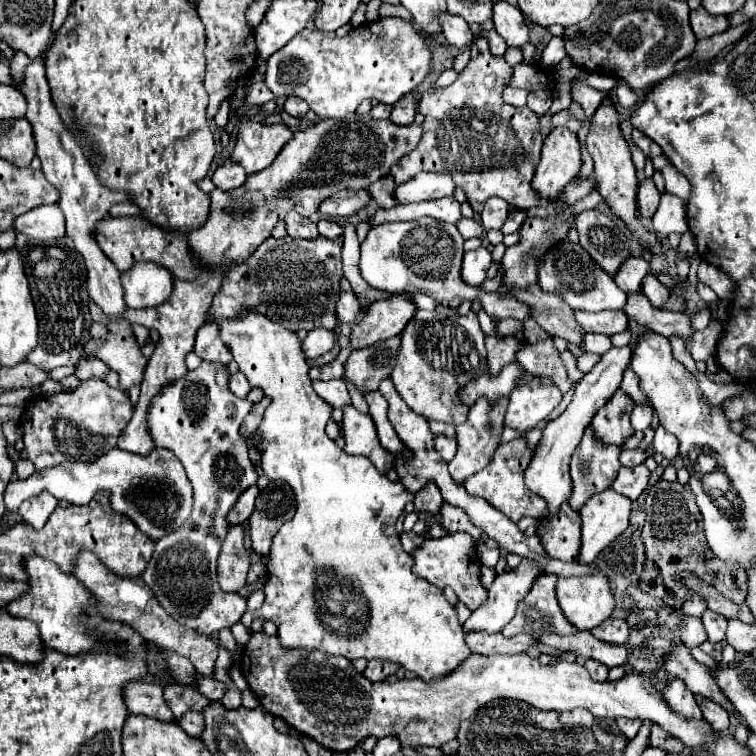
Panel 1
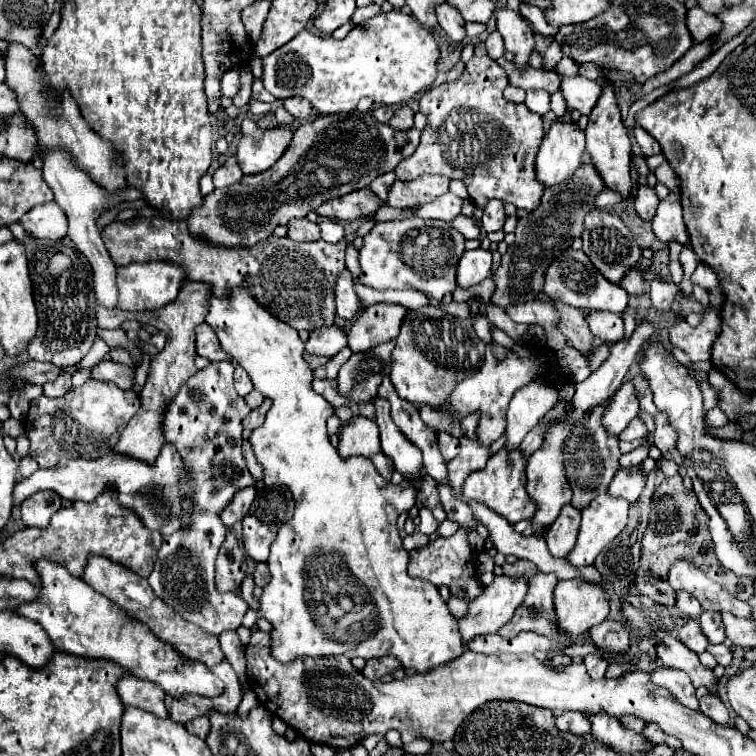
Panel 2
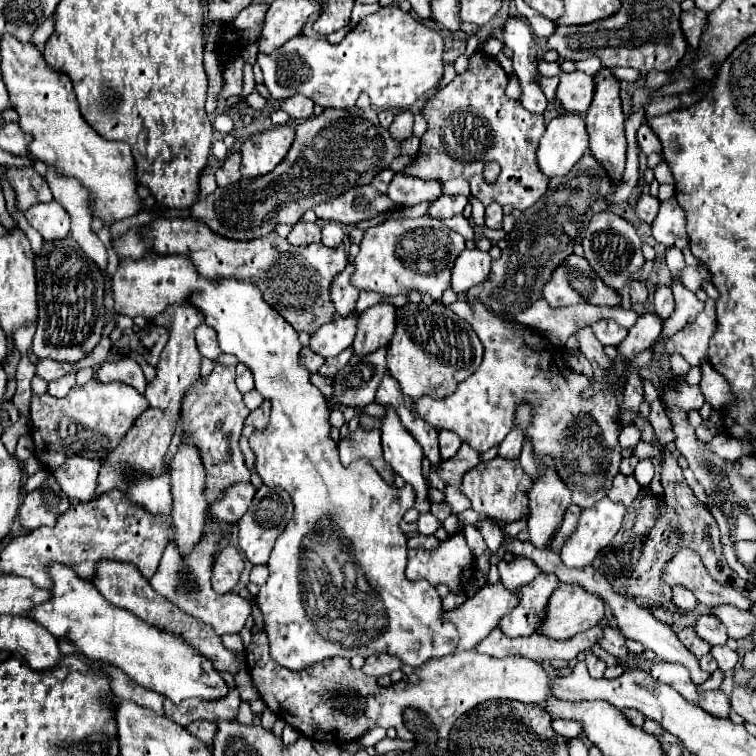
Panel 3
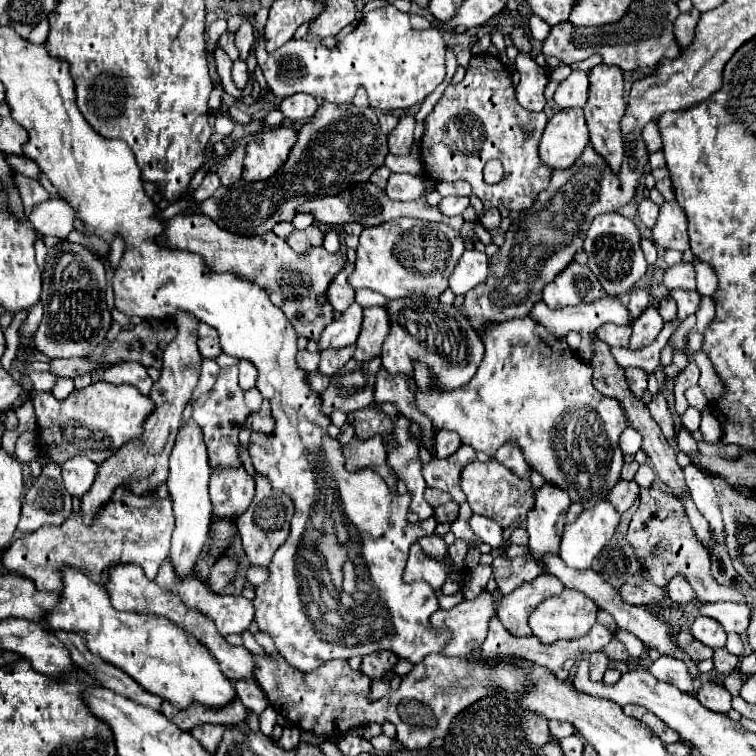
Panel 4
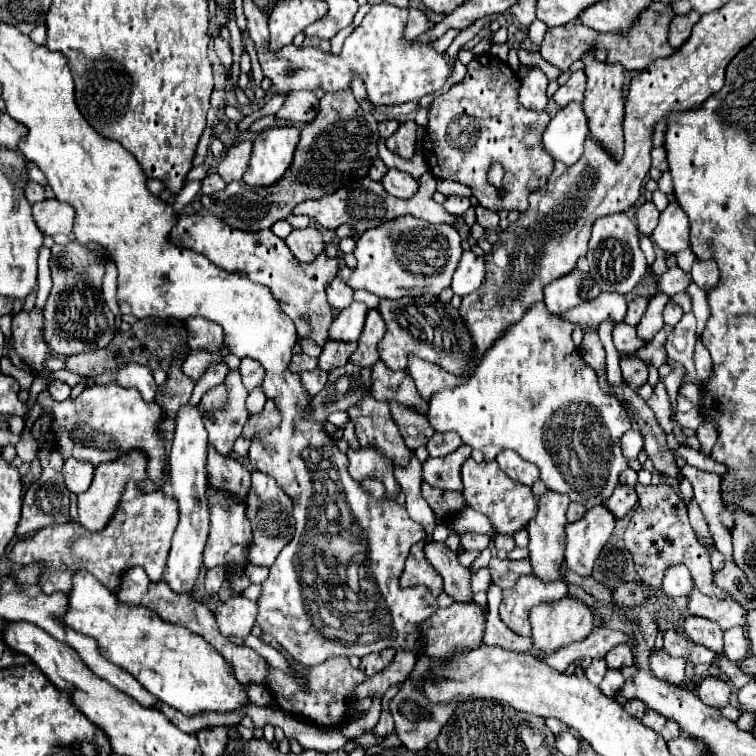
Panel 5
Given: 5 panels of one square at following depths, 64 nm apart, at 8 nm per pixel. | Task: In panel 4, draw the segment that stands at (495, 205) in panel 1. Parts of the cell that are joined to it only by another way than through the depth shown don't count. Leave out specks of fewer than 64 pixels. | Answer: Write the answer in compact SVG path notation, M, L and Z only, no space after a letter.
M494 208L484 210L484 212L482 212L482 216L480 216L480 224L482 224L486 230L498 228L498 226L500 226L500 212L496 212Z

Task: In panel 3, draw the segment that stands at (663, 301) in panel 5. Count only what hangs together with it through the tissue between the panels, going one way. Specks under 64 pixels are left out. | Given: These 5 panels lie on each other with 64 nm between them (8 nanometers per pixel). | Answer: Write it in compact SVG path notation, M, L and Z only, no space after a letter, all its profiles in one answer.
M646 312L642 316L638 316L638 320L632 326L632 330L628 332L626 340L618 346L620 356L614 360L614 370L618 370L618 374L624 374L626 372L624 360L650 348L656 342L656 338L660 336L660 330L662 330L662 320L656 314Z

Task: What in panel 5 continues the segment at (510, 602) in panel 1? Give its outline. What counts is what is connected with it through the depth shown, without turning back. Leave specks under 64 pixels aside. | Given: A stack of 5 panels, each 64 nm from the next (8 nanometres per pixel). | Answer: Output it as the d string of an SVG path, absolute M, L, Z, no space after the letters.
M476 602L472 604L452 604L450 608L438 608L428 622L420 624L420 636L422 636L422 654L434 656L434 658L448 658L454 654L454 650L472 650L482 642L484 634L484 622L486 614L480 610Z

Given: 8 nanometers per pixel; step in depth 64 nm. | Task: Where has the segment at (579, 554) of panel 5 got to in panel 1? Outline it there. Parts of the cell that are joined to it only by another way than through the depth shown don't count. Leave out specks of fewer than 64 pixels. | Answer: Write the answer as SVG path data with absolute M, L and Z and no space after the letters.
M614 490L594 494L584 508L582 516L582 544L578 564L592 564L596 556L628 528L630 500Z

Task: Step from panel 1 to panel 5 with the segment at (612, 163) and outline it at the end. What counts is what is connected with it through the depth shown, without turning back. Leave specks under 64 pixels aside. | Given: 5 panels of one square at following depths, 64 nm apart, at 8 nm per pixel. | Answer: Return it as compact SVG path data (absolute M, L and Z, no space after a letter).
M588 52L580 58L584 62L584 72L588 76L588 86L584 92L584 112L588 116L590 134L602 142L606 150L610 150L614 156L620 156L622 148L622 118L624 118L624 66L620 64L608 64L608 62L596 62L594 52Z

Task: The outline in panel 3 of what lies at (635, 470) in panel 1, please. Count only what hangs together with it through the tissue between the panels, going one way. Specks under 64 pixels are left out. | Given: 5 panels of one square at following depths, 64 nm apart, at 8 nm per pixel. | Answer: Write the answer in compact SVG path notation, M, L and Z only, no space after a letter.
M618 474L614 478L614 484L608 492L608 498L612 502L618 502L618 504L624 504L626 508L636 500L636 496L640 494L640 486L636 482L634 476L624 476L624 474Z

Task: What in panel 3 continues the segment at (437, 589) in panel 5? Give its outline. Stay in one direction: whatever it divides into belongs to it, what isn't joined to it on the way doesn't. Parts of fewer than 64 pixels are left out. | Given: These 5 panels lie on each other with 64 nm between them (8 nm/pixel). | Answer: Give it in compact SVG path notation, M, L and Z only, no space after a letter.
M454 534L452 538L440 542L440 546L434 550L424 550L424 548L408 550L408 566L406 566L406 578L408 580L424 578L432 586L446 584L452 592L456 592L456 590L464 590L470 584L472 570L474 570L474 556L466 544L464 534Z

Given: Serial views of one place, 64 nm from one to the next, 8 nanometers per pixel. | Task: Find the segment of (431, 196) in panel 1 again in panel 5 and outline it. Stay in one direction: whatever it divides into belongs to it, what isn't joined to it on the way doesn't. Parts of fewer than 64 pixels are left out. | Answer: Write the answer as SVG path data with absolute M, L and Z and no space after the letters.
M390 168L384 174L382 184L384 184L384 188L386 188L388 194L398 196L398 198L410 198L418 190L418 182L410 174L406 174L402 170L396 170L396 168Z

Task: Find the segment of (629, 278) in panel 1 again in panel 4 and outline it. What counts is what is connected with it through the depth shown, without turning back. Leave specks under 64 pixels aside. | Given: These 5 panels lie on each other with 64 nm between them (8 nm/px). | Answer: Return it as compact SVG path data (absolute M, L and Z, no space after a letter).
M636 288L636 290L630 292L630 304L628 304L628 310L630 310L632 322L648 308L648 304L650 304L650 294L648 294L648 290Z

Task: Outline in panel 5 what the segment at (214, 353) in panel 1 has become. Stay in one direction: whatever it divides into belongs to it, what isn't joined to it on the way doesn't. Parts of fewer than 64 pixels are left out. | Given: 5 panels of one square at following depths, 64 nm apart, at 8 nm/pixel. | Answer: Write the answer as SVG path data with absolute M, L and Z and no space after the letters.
M188 318L186 328L190 334L188 346L192 350L198 350L198 348L206 348L212 352L220 350L222 342L224 342L224 332L214 322L208 322L204 318Z

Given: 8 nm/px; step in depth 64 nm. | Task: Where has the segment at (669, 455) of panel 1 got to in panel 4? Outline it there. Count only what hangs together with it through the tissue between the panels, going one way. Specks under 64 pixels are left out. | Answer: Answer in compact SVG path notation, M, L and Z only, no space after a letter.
M662 392L654 394L654 396L652 396L652 402L648 404L648 408L650 408L654 420L658 422L660 430L664 432L664 436L666 436L668 440L672 440L672 438L674 438L674 418L672 418L672 412L670 412L670 408L668 408L668 404L666 404L664 394L662 394Z

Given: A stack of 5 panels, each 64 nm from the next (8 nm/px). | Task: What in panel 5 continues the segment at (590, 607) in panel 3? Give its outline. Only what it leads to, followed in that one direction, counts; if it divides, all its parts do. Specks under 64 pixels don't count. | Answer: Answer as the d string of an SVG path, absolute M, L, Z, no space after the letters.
M576 598L554 604L540 604L530 612L534 648L552 654L556 648L584 640L592 630L594 614L590 606Z

